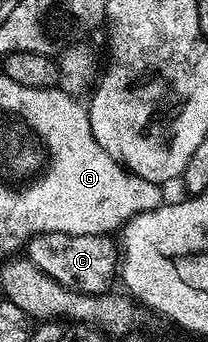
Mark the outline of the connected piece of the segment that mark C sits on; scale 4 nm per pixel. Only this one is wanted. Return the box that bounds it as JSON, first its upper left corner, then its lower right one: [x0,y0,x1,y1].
[25,233,121,293]

